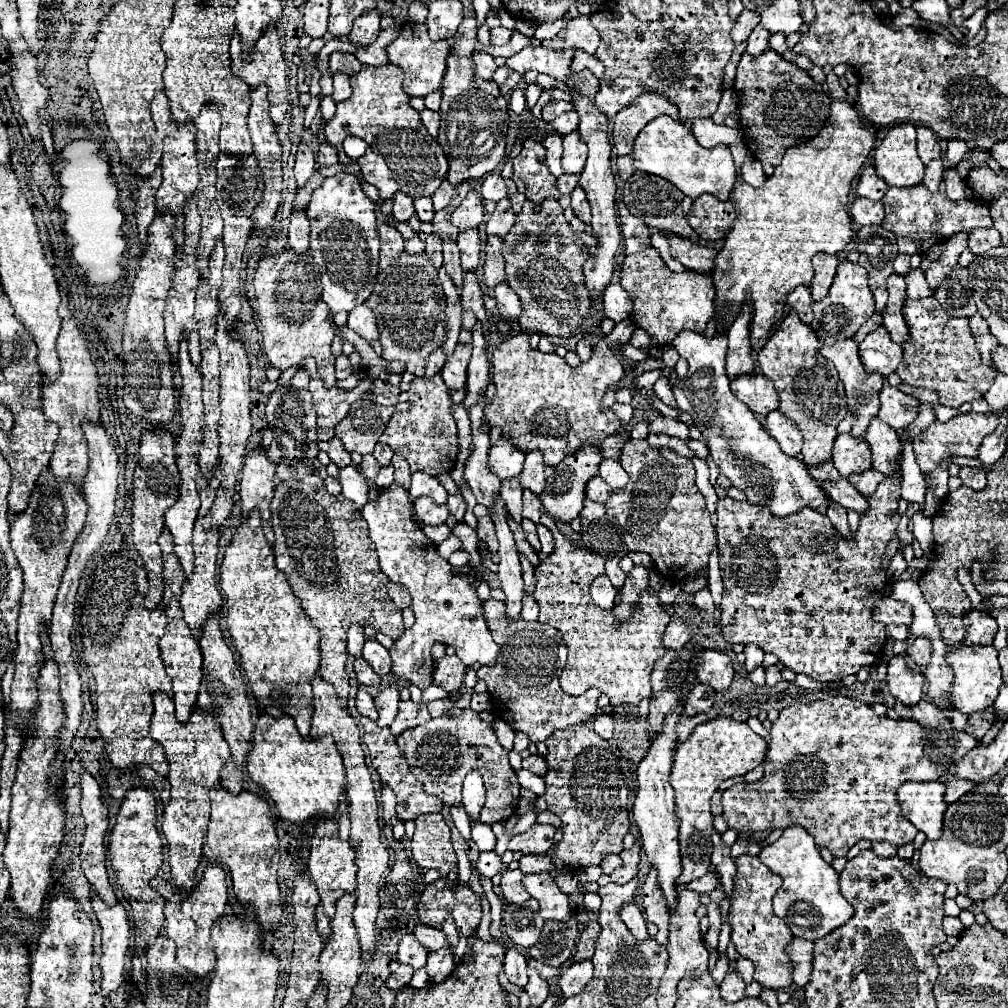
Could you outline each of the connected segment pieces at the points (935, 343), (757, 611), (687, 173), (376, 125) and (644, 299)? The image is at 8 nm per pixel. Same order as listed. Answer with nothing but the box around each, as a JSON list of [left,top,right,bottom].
[[897,296,997,408],[717,472,901,682],[633,116,737,200],[323,62,449,200],[621,246,715,346]]

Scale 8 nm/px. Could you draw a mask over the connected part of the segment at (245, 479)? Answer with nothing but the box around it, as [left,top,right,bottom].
[239,450,275,546]

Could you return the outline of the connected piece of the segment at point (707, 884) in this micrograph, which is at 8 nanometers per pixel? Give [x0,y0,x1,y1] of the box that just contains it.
[687,872,719,894]

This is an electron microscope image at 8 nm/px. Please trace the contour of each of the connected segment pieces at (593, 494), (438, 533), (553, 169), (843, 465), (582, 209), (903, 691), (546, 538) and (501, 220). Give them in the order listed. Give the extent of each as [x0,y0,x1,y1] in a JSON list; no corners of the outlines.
[[587,476,613,502],[423,524,451,544],[543,134,563,176],[833,434,871,476],[571,186,591,222],[887,656,923,706],[537,524,553,556],[485,198,515,238]]

